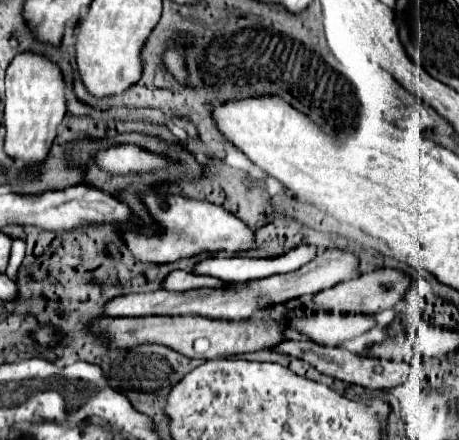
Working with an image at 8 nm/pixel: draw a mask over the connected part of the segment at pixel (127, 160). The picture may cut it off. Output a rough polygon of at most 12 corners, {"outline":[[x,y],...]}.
{"outline":[[135,145],[97,155],[109,173],[145,173],[169,163]]}

